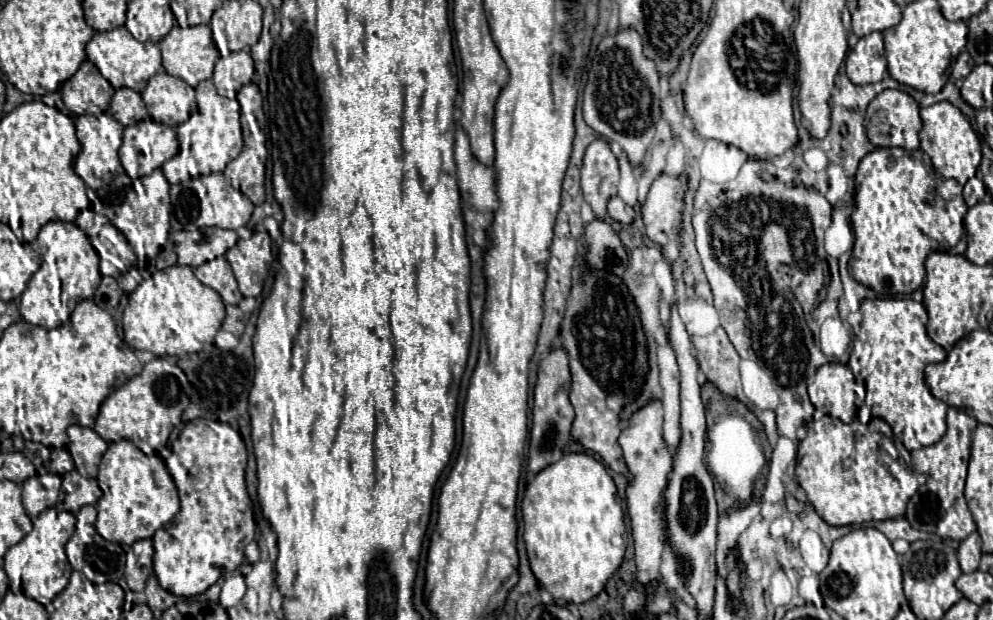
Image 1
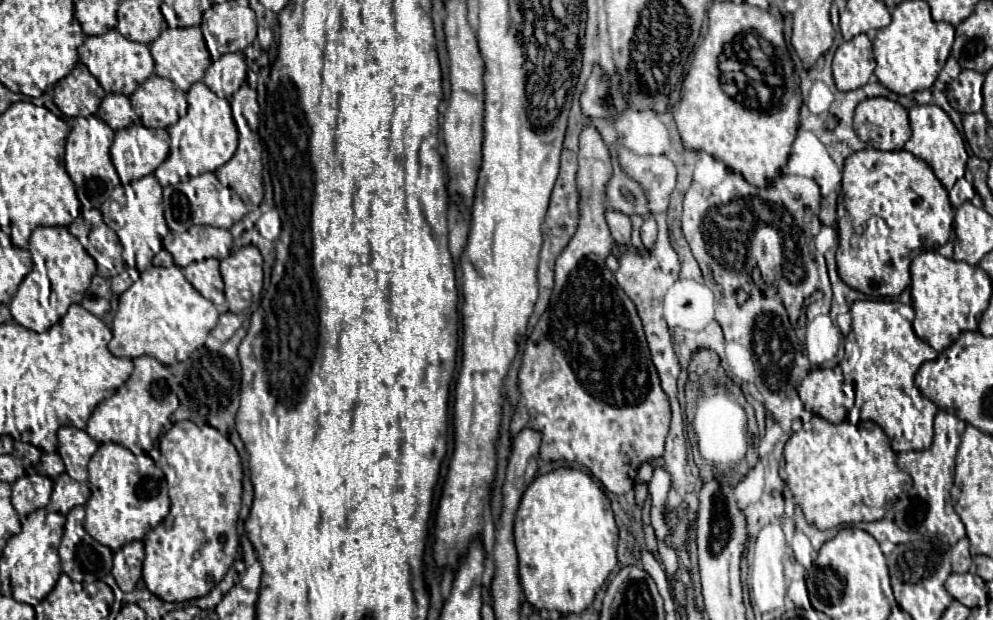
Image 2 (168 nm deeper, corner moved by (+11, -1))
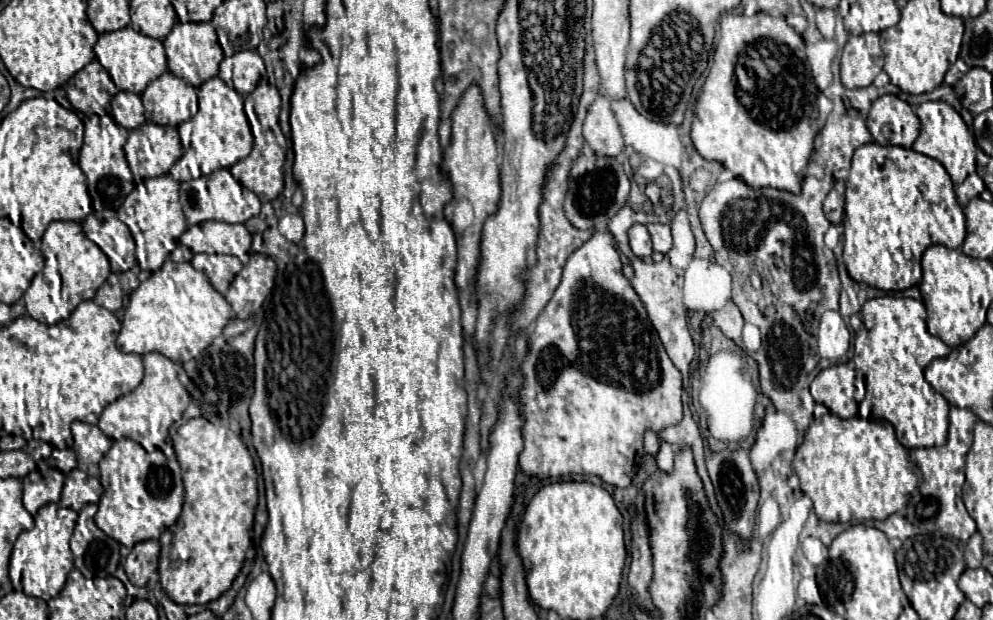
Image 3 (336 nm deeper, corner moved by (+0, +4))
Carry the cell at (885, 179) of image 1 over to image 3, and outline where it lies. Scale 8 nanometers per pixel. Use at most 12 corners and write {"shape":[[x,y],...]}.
{"shape":[[862,145],[846,179],[844,263],[882,291],[958,249],[944,165]]}

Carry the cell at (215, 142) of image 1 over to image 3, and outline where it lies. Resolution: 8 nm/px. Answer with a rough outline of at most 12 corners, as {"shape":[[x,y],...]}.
{"shape":[[220,77],[178,127],[178,182],[232,167],[252,151],[244,101]]}

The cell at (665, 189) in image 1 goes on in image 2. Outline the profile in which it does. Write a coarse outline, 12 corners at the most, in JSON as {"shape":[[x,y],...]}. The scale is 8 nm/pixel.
{"shape":[[647,216],[641,226],[641,240],[651,248],[657,238],[655,218]]}

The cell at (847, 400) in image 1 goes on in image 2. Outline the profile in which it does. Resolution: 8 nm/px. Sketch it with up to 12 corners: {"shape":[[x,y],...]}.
{"shape":[[815,368],[799,384],[807,410],[837,424],[854,406],[841,370]]}

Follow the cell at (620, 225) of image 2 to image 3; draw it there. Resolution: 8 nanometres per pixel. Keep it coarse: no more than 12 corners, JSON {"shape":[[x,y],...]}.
{"shape":[[644,225],[630,229],[630,247],[636,257],[652,255],[652,241]]}

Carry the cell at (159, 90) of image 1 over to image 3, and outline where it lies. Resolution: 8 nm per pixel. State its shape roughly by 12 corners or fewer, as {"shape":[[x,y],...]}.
{"shape":[[172,73],[142,93],[150,119],[178,125],[198,112],[197,89]]}

